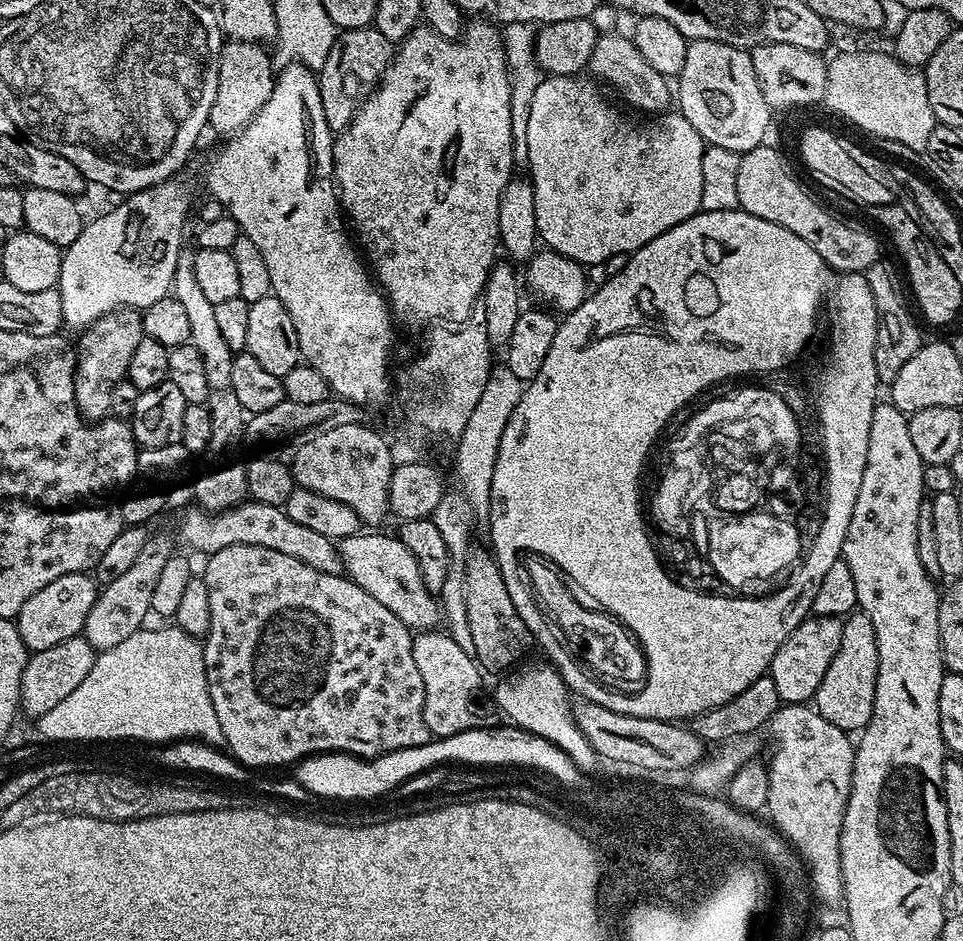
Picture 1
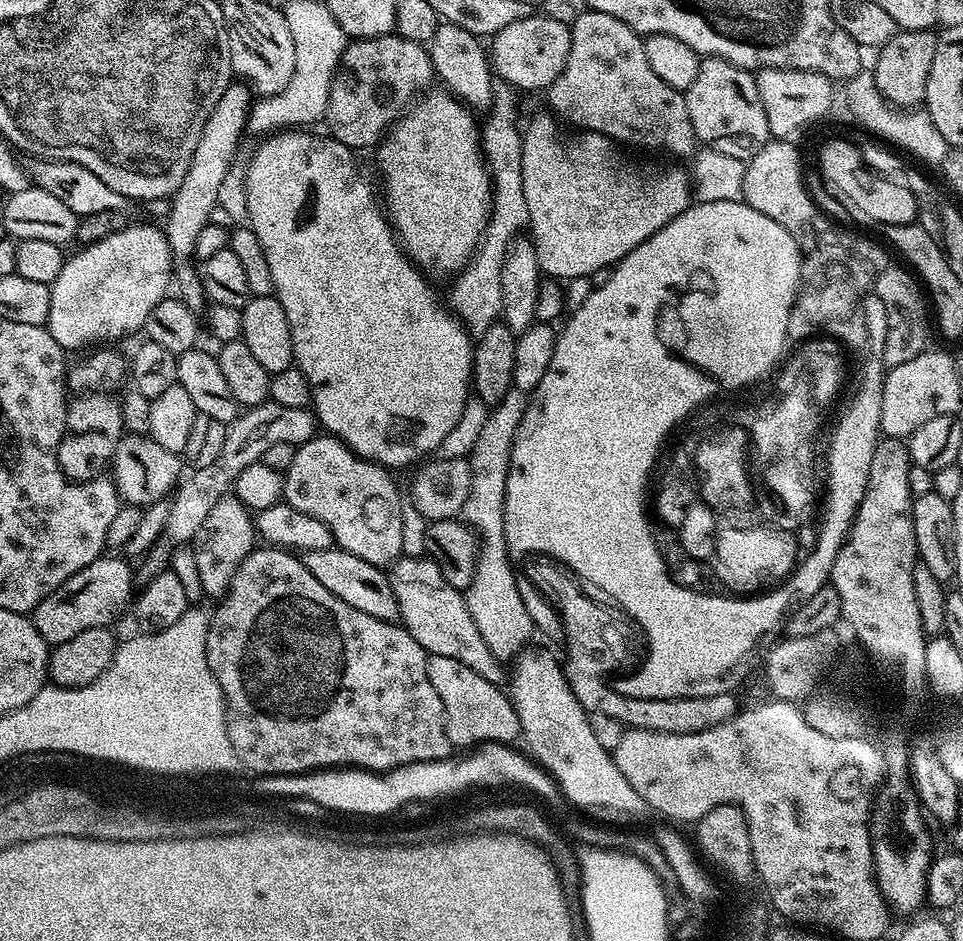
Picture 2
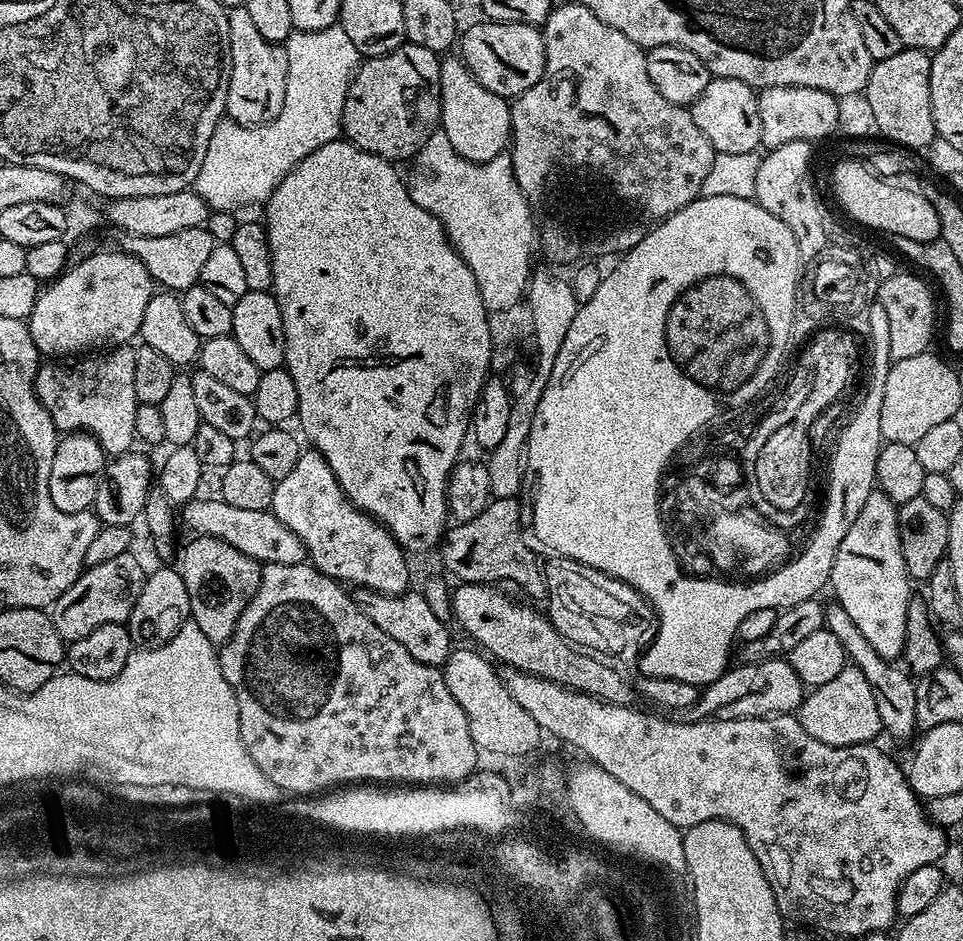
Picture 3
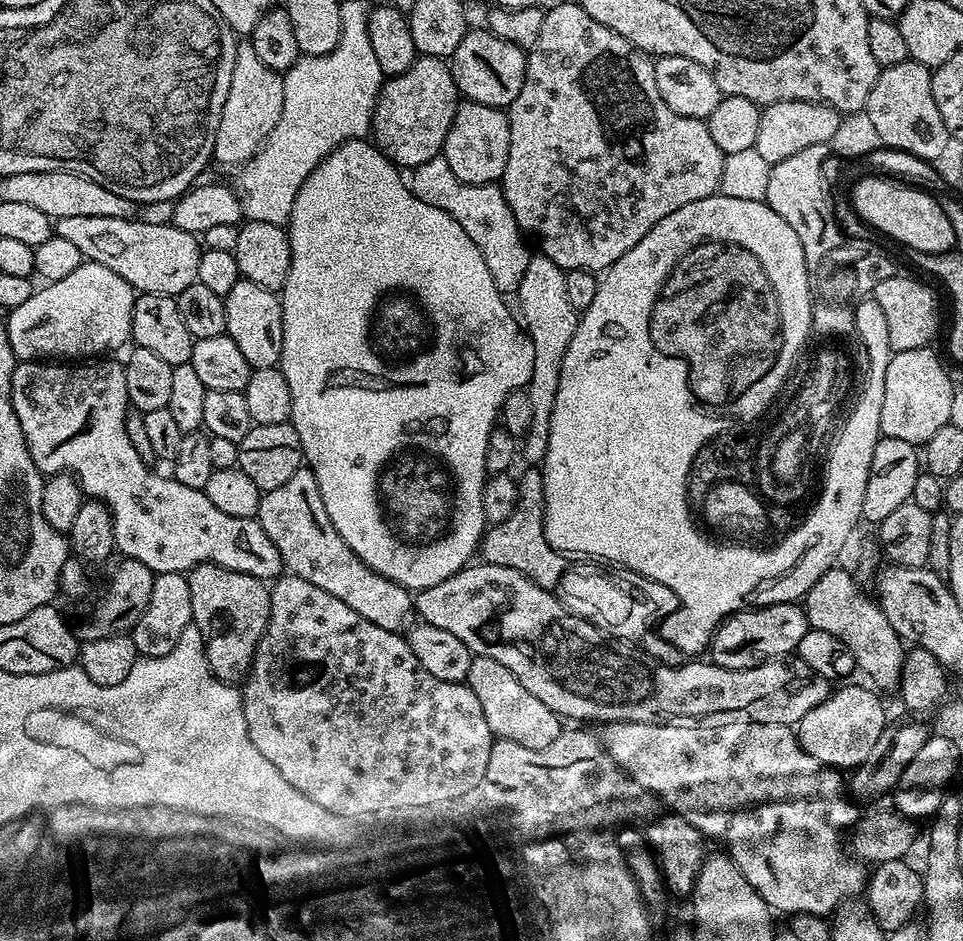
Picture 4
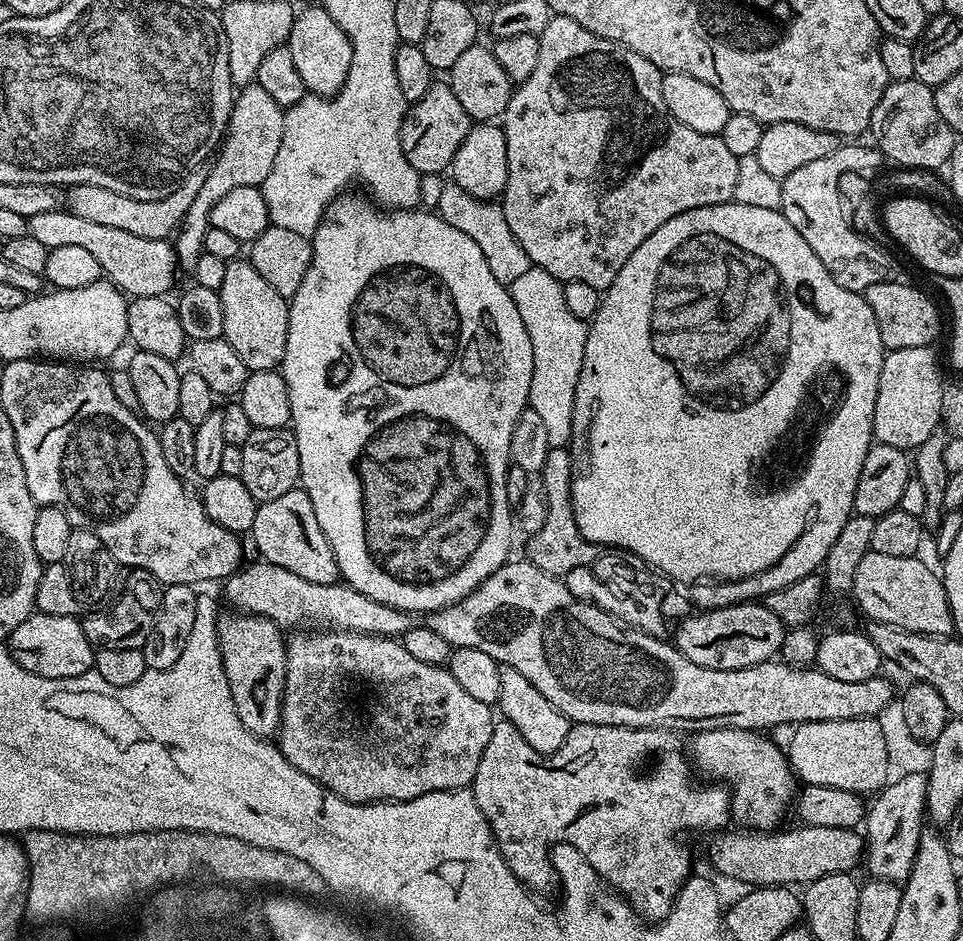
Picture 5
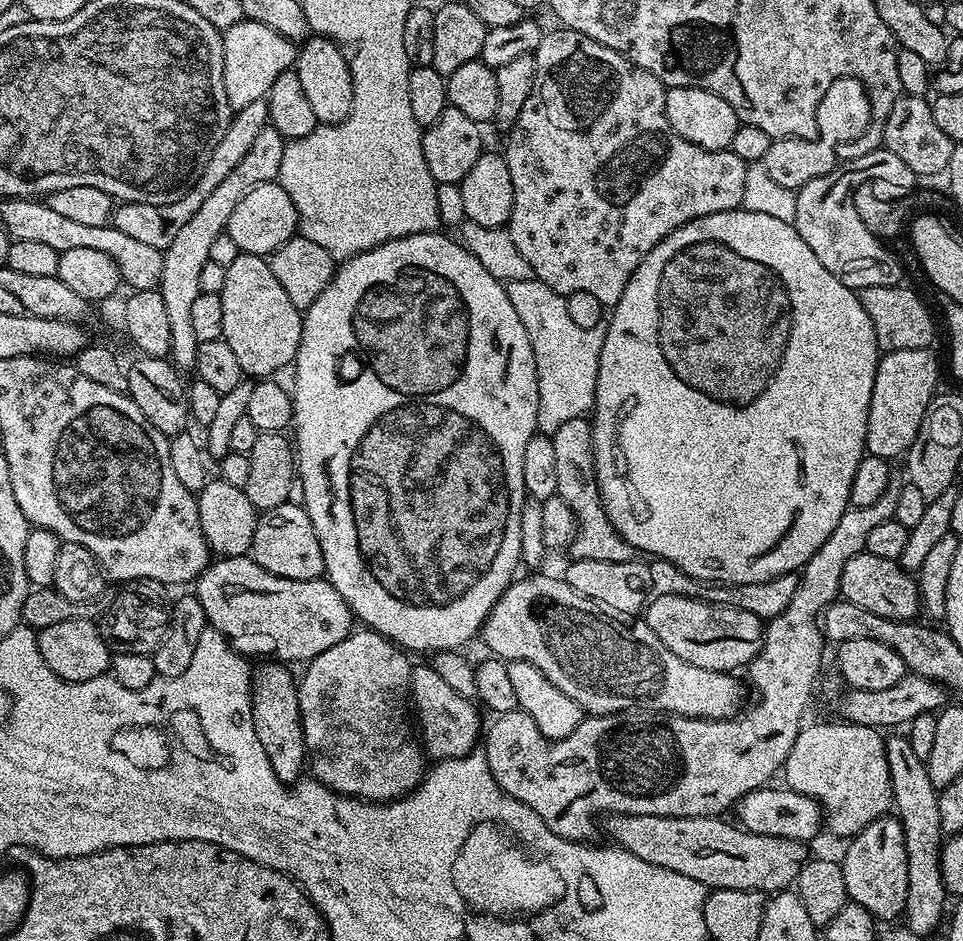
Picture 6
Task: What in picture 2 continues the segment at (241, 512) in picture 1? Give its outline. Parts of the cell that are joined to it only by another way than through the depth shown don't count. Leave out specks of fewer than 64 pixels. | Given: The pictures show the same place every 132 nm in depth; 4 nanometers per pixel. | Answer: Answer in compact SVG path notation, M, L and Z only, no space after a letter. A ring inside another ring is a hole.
M335 546L326 550L310 550L303 553L302 559L306 570L310 570L310 574L314 574L314 578L318 578L318 582L322 582L322 586L326 586L326 590L330 590L330 594L342 598L342 602L346 602L346 606L354 606L354 610L362 610L362 614L370 614L370 618L379 620L395 621L399 617L398 598L394 598L394 592L388 581L388 572L385 569L366 562L366 558L358 558L358 554L350 554Z

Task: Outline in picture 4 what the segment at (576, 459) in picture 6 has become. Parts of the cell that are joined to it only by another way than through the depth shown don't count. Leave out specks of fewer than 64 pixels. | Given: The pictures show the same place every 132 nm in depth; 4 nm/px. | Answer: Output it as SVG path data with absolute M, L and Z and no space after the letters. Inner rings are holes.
M528 466L518 476L516 489L518 498L510 518L506 522L491 525L480 541L478 556L483 563L506 566L510 570L518 570L530 582L549 590L555 590L566 567L565 553L555 552L546 542L544 533L544 474L539 467Z

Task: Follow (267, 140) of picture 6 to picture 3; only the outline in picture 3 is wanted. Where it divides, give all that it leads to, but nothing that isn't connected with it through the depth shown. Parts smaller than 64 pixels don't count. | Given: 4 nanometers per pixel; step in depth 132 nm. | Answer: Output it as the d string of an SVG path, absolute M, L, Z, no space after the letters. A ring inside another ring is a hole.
M242 6L228 12L228 29L230 82L224 103L227 119L252 128L255 124L265 124L278 118L278 110L282 110L282 102L286 102L288 59L283 47L262 38L250 19L250 14Z

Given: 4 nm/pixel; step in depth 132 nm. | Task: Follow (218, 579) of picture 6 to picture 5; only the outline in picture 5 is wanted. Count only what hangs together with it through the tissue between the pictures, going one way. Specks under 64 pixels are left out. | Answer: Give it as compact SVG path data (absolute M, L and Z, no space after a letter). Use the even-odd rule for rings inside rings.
M259 562L241 567L223 581L222 588L228 595L235 611L249 616L265 616L273 620L280 629L289 630L339 630L342 632L365 632L371 636L396 638L405 631L405 613L380 604L366 594L354 590L346 582L319 584L306 582L282 566Z

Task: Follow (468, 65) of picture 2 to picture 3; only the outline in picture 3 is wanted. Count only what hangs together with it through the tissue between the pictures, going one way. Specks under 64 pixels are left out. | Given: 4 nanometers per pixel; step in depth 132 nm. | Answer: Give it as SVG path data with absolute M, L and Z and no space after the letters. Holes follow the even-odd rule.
M456 54L445 55L440 61L440 128L461 160L475 164L505 155L512 138L511 103L494 90L486 90Z

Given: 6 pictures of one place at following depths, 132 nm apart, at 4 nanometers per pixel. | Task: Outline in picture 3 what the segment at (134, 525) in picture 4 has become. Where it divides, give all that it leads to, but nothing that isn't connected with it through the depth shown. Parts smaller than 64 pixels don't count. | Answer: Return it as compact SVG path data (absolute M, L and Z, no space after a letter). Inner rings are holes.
M112 346L99 354L84 354L67 362L41 363L36 372L36 396L61 433L90 432L109 457L119 456L133 447L136 435L135 357L135 347ZM196 498L191 503L183 505L182 524L183 527L185 524L189 528L192 536L209 536L222 542L230 542L234 550L259 560L261 565L302 564L306 560L304 543L298 538L298 534L282 526L282 522L278 522L278 518L270 510L241 510L219 498Z

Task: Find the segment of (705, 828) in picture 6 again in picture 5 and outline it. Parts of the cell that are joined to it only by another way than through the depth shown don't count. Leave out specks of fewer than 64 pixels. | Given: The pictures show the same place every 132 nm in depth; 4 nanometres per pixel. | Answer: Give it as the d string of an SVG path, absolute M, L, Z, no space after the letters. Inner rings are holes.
M834 826L795 827L789 832L724 830L709 839L713 840L708 844L708 856L722 875L748 884L744 886L806 886L826 874L852 872L865 855L866 840L859 831Z

